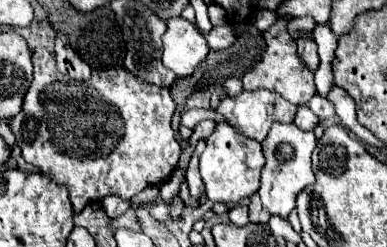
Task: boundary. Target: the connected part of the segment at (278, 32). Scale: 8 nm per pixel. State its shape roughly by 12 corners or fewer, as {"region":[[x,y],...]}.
{"region":[[290,19],[262,31],[266,51],[244,89],[268,89],[294,105],[316,93],[300,67]]}

